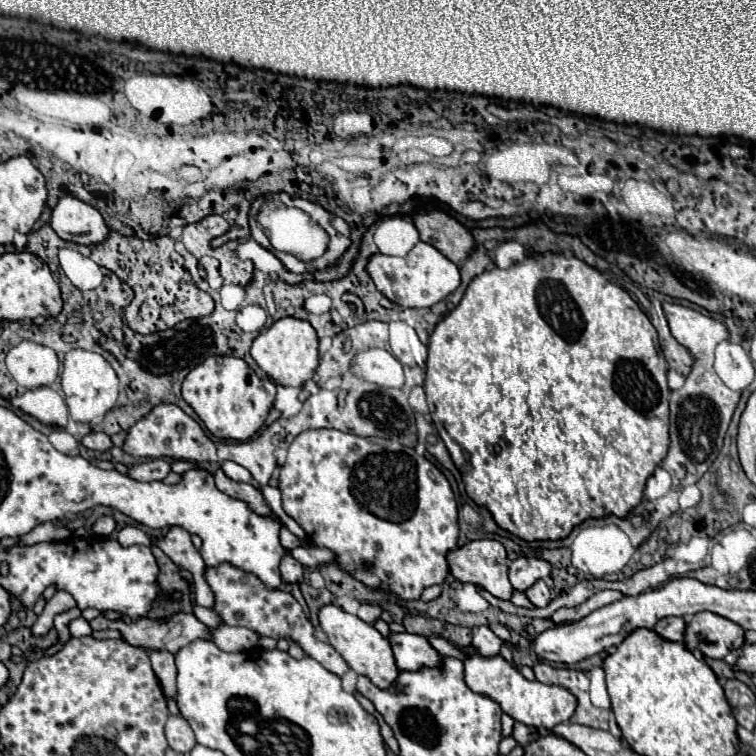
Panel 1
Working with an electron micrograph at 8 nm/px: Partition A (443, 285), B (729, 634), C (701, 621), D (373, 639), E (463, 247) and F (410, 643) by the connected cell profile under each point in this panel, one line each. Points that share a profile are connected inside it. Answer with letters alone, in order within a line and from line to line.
A
B C
D
E
F

